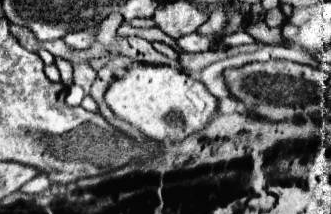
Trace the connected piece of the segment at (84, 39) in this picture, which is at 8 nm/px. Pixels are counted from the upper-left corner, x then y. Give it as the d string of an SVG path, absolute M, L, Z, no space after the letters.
M80 30L80 32L70 32L64 36L64 42L70 48L88 48L94 42L94 34L90 30Z

